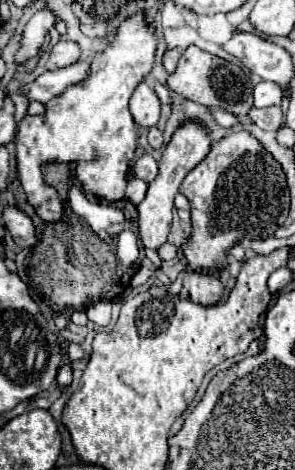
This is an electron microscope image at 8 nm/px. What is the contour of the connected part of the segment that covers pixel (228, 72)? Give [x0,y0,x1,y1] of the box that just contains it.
[168,45,254,125]

